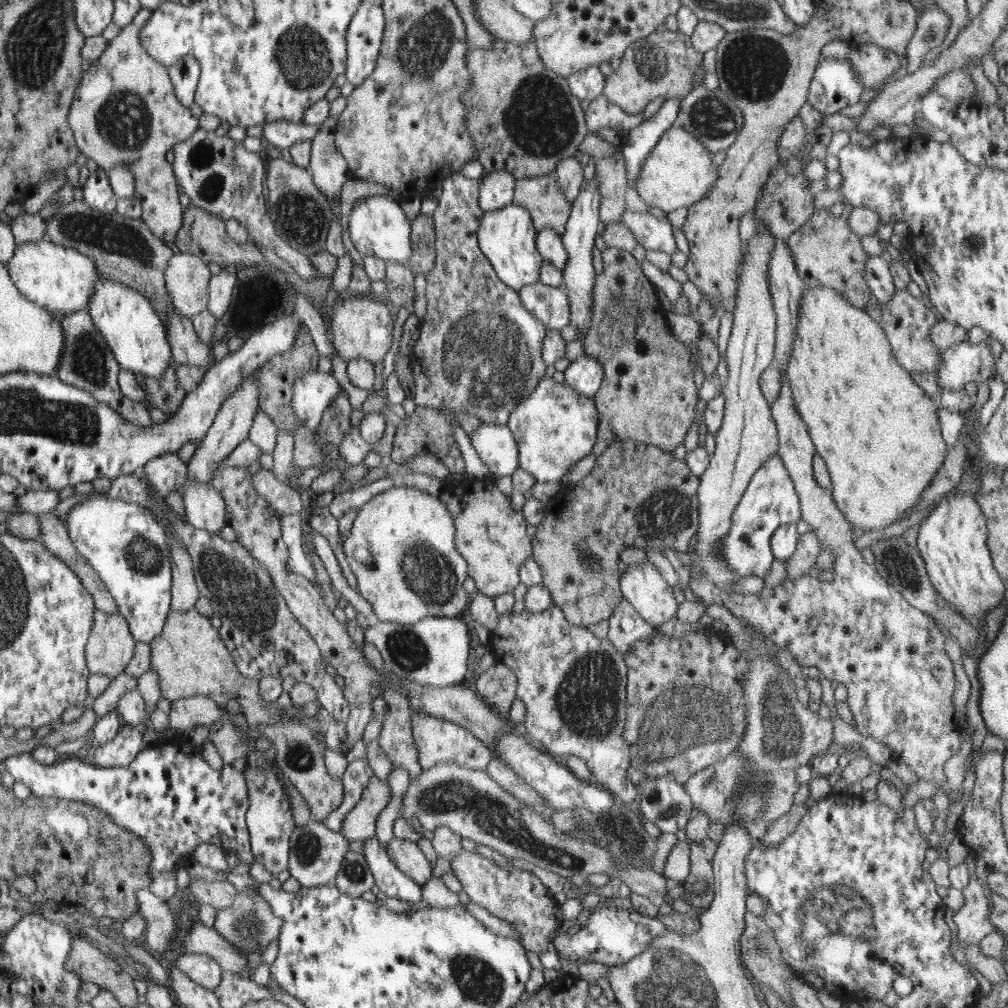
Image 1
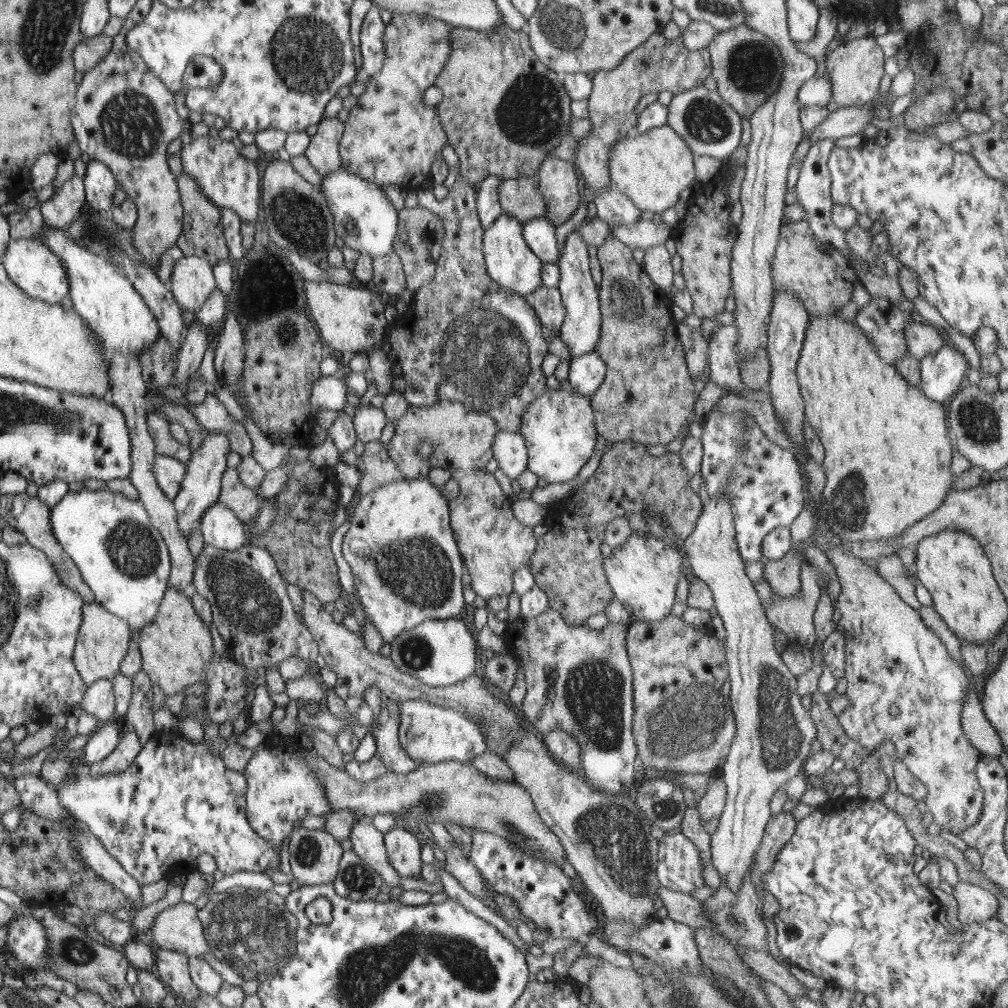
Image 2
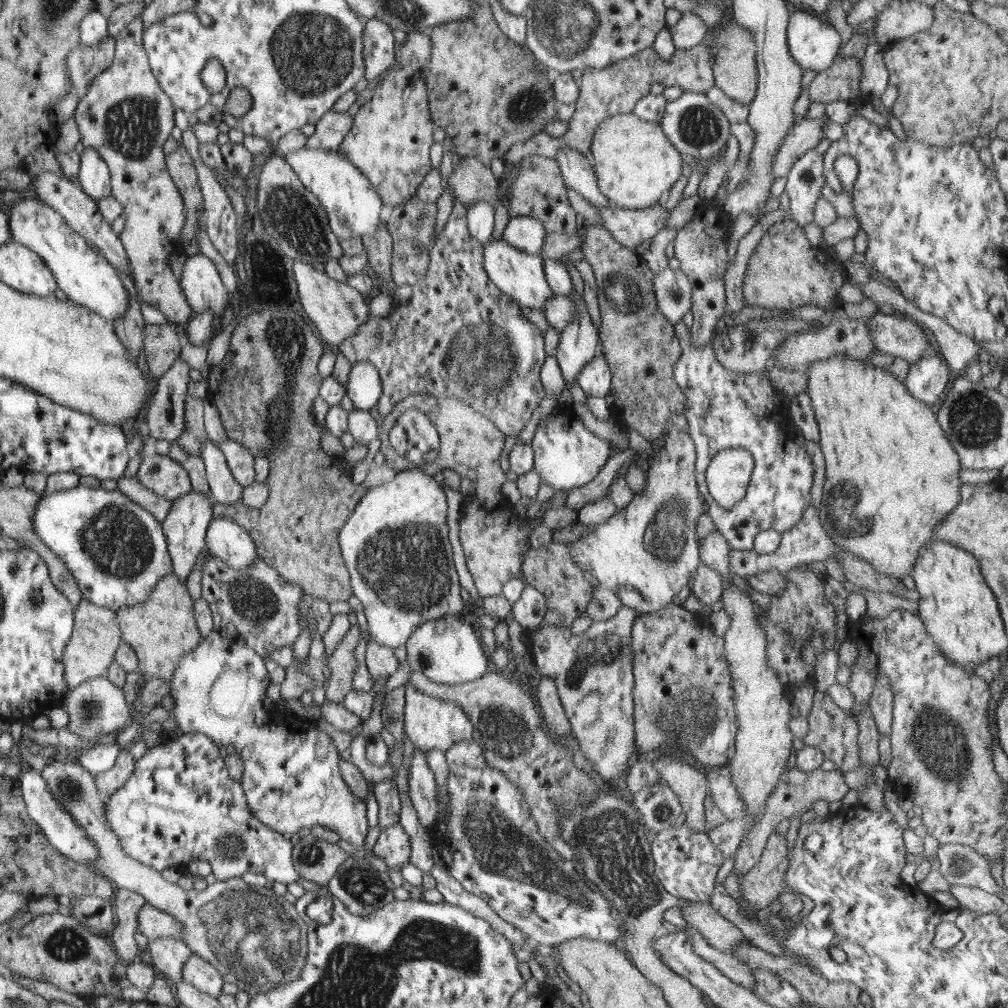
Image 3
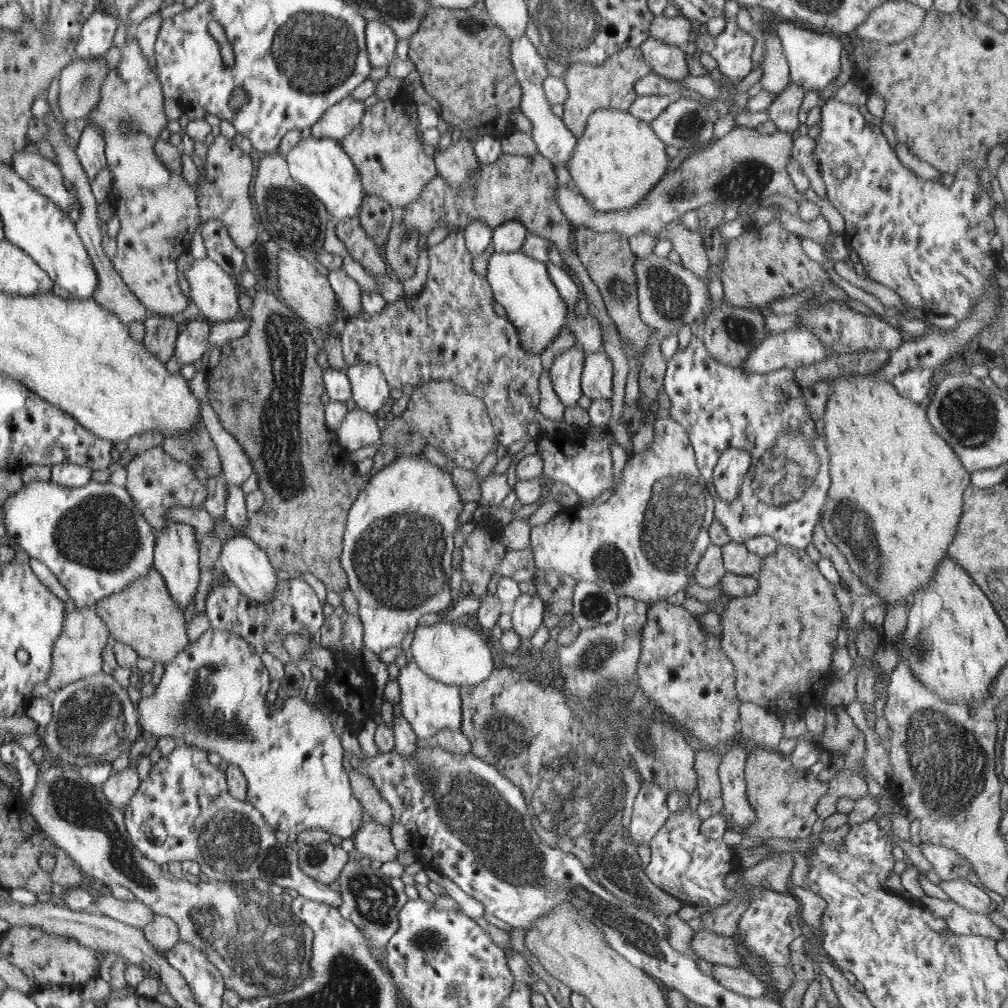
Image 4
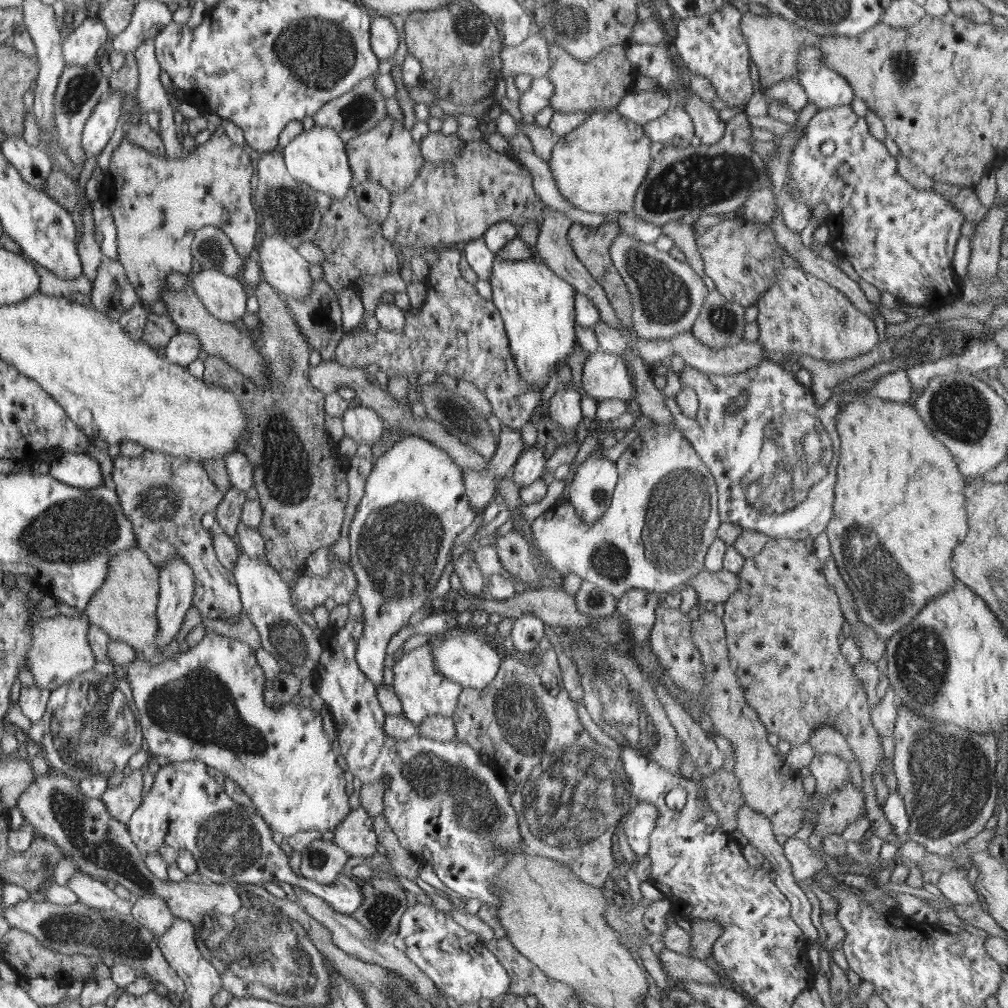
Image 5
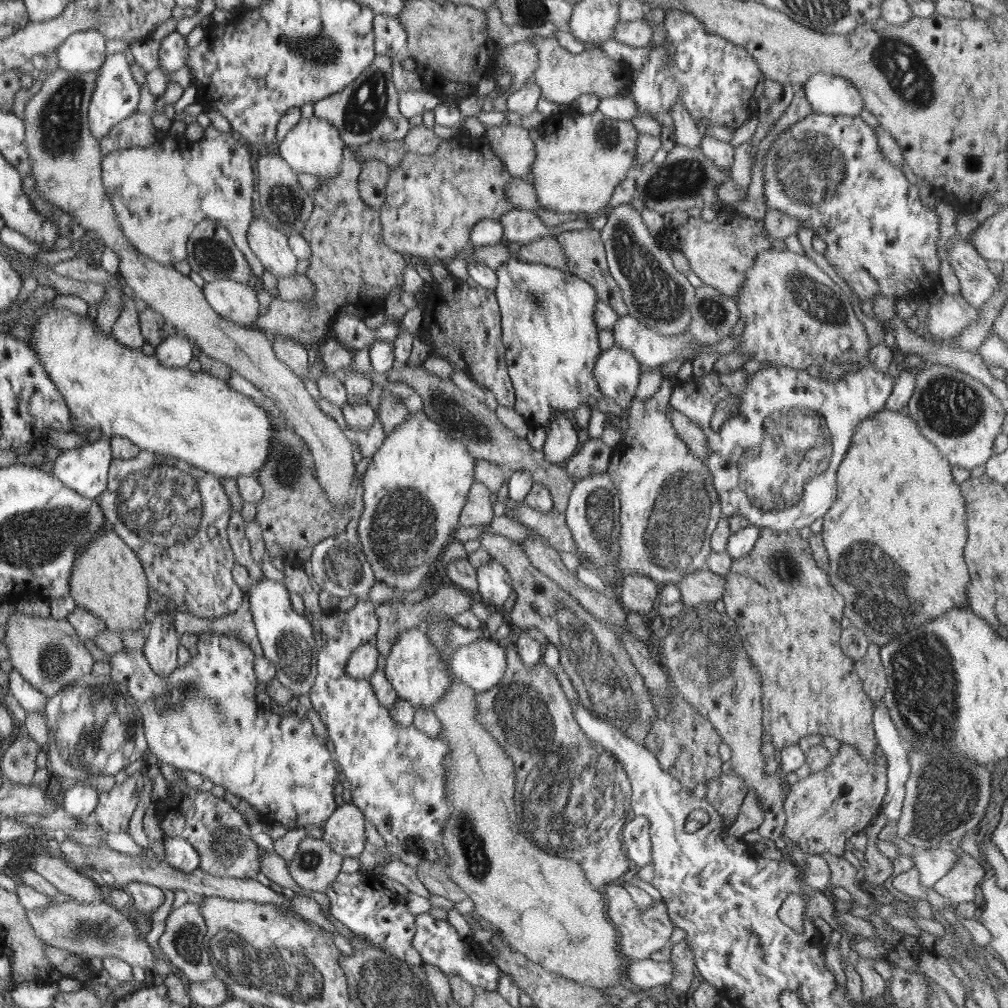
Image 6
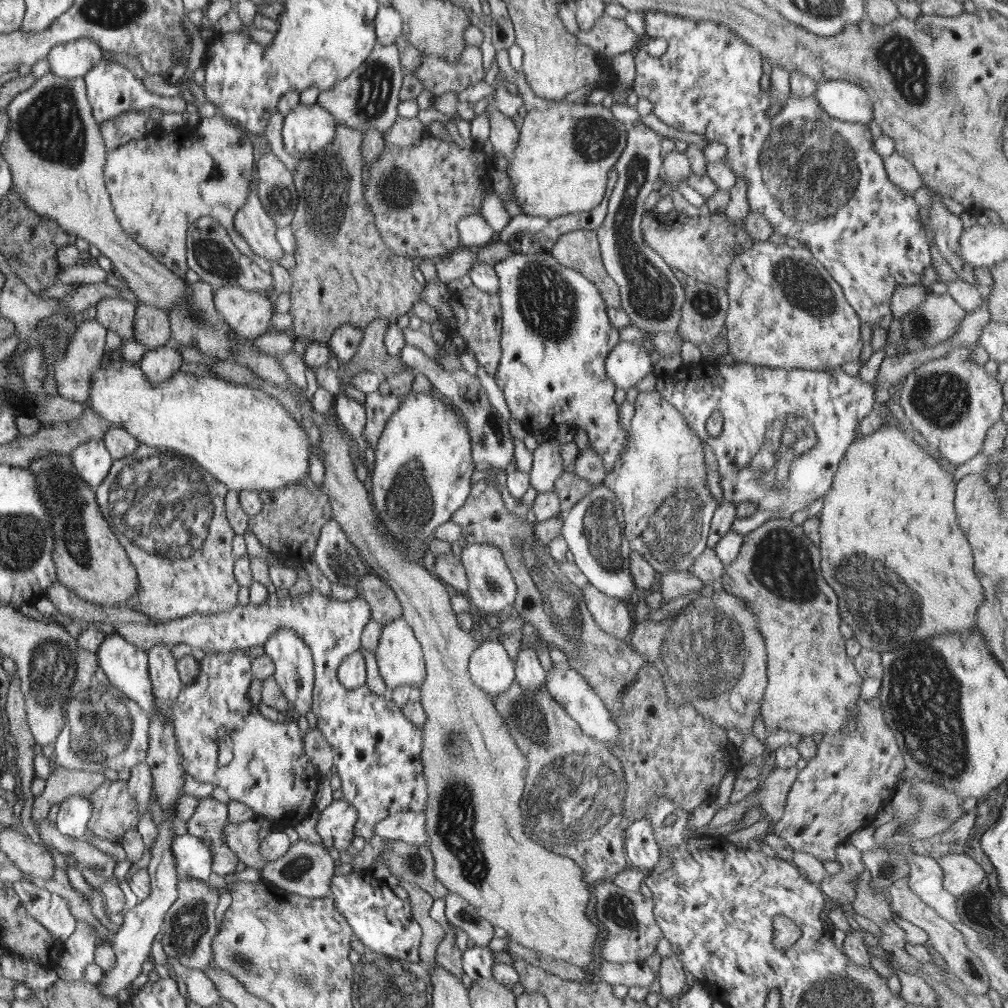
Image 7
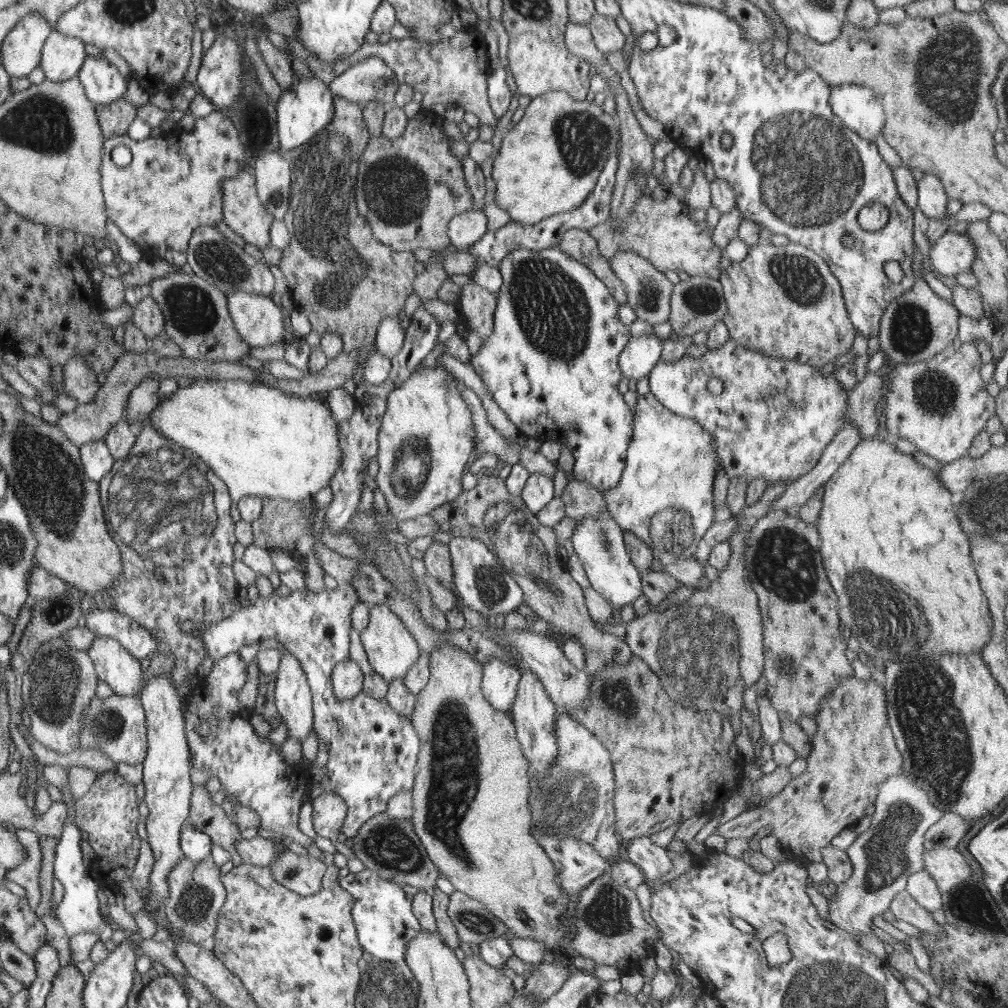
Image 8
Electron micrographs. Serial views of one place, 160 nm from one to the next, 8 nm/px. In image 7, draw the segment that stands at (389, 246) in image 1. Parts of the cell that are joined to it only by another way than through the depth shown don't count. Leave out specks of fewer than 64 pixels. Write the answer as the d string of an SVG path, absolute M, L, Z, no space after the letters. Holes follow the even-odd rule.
M299 101L297 107L284 117L282 128L284 148L290 156L300 161L317 156L320 152L326 151L335 141L336 126L338 124L334 115L326 107L320 106L317 102L314 105L304 105Z

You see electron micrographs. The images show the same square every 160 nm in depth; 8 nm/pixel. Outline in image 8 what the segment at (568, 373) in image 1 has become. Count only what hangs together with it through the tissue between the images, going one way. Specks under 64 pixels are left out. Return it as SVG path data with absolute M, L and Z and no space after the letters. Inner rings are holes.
M655 335L630 337L618 357L623 376L639 380L648 376L660 361L662 343Z

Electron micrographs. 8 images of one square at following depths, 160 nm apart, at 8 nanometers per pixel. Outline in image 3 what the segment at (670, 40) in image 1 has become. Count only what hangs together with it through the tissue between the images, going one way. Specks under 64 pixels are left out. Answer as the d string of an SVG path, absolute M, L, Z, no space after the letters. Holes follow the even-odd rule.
M704 43L690 49L677 49L672 60L658 58L650 46L649 49L640 50L632 57L617 61L604 69L586 68L577 75L579 97L575 102L576 110L568 122L566 134L560 137L534 136L524 143L514 144L505 154L506 164L517 163L525 157L534 155L556 157L557 152L563 146L569 146L586 158L591 158L592 136L596 127L608 116L632 113L637 102L650 94L649 90L655 82L664 87L679 86L685 91L695 89L698 93L706 93L710 87L715 85L710 50Z

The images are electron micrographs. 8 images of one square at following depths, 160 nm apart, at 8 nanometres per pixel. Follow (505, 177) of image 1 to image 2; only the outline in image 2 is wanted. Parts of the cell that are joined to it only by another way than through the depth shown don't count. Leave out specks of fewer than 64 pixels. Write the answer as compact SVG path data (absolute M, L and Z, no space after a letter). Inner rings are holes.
M490 175L477 185L477 213L483 230L503 212L497 193L498 184L502 181L501 176Z

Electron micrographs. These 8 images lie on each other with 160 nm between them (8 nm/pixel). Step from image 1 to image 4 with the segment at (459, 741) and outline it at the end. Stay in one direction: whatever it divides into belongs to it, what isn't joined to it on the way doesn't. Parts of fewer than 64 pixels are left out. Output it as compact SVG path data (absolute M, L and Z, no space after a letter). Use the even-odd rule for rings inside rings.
M407 663L400 668L397 678L400 693L401 714L410 724L417 738L434 739L440 730L460 730L465 715L462 707L461 689L459 686L448 685L426 674L418 663Z

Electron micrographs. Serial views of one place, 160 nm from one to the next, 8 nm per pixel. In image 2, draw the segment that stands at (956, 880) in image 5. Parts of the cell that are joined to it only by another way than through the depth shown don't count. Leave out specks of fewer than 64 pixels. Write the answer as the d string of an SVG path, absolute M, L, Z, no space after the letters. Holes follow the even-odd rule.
M960 880L954 887L957 918L961 923L988 920L1003 909L995 893Z

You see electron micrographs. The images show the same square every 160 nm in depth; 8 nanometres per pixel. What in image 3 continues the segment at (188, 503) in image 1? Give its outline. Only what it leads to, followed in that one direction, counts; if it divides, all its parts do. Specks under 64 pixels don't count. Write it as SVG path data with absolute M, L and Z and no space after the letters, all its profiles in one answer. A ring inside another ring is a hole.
M215 516L207 530L207 549L236 570L247 569L259 558L258 543L237 520Z

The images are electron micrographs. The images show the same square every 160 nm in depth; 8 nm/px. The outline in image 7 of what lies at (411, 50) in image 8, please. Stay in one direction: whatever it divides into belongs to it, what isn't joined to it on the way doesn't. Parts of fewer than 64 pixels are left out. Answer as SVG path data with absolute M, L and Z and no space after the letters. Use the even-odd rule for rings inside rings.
M467 45L454 63L440 59L438 55L420 52L420 67L412 73L417 76L424 89L438 98L445 92L460 93L484 79L482 52L474 45ZM493 104L486 108L490 113L490 142L493 153L501 154L504 158L513 157L520 135L518 125L511 117L502 114Z

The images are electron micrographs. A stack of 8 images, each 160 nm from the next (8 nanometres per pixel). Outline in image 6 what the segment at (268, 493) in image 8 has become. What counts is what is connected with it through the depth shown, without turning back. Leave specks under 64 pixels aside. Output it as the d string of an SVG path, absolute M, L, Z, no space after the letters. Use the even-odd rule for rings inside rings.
M58 309L48 311L46 314L39 316L39 319L31 326L30 334L32 339L29 346L38 354L39 361L46 367L47 374L50 375L52 381L58 386L66 399L67 406L72 416L81 424L84 430L100 430L103 436L115 437L122 436L130 439L131 442L139 448L152 453L168 454L169 457L182 458L186 462L191 462L193 466L203 467L204 470L212 471L216 477L224 478L224 480L237 480L244 476L257 476L260 471L267 465L267 458L271 454L271 442L275 440L275 427L271 422L267 412L260 406L256 406L254 400L246 395L229 387L228 383L213 377L204 371L192 372L188 367L169 367L164 366L154 355L146 355L141 349L128 348L122 346L111 334L104 334L97 322L88 317L88 315L80 316L68 309Z

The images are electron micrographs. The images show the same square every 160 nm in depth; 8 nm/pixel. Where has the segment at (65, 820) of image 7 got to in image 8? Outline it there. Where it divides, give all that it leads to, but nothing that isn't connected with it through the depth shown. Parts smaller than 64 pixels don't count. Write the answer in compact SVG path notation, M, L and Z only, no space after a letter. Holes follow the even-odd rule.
M75 820L67 821L63 826L63 833L55 847L55 860L53 865L53 876L55 876L63 886L63 899L56 908L56 916L60 924L65 928L67 936L70 938L75 934L92 931L99 934L99 940L105 942L112 938L115 926L106 923L100 913L100 902L98 901L98 890L100 883L89 867L84 866L82 851L80 851L81 830L77 827Z

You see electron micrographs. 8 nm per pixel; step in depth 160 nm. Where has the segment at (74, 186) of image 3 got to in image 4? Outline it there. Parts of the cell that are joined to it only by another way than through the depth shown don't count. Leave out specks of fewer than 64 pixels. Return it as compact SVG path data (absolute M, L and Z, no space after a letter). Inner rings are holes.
M21 150L13 157L12 169L40 194L47 195L52 202L58 203L73 222L80 220L81 204L75 192L66 189L62 183L64 180L62 171L55 162L44 158L40 152L32 154Z

